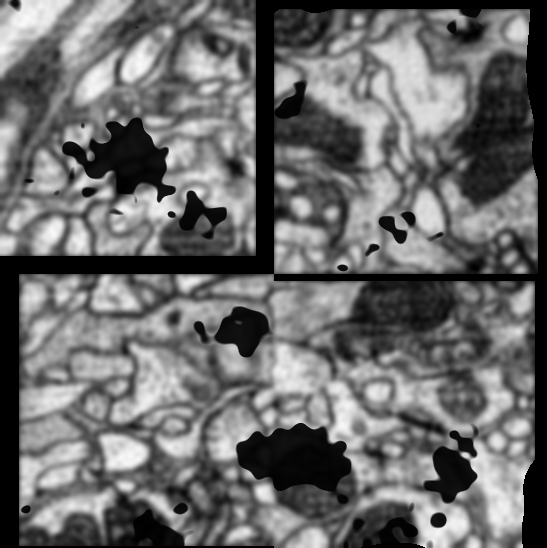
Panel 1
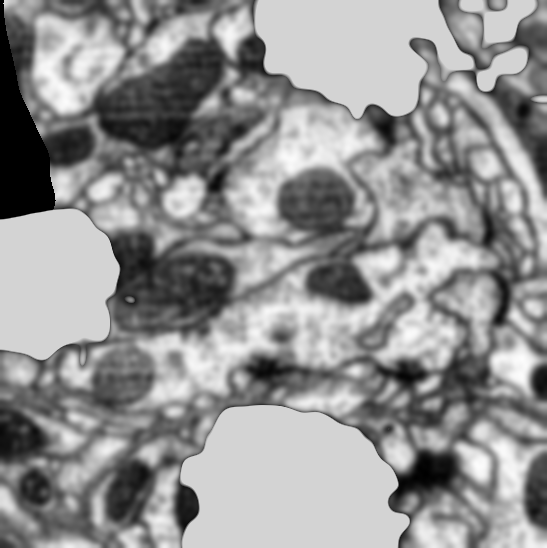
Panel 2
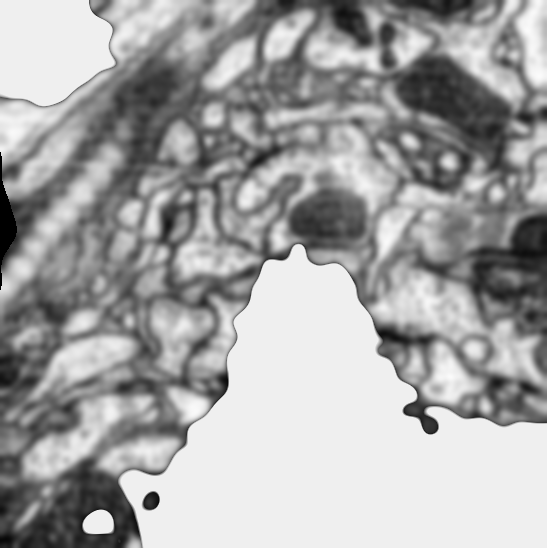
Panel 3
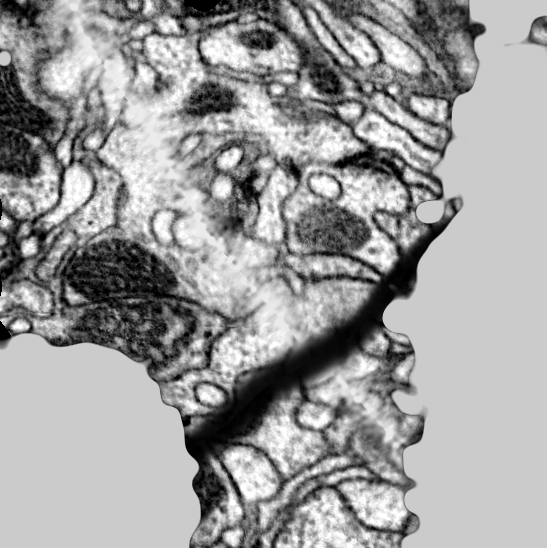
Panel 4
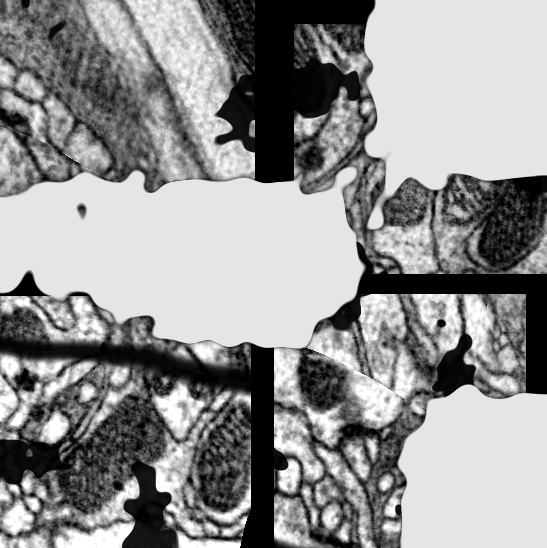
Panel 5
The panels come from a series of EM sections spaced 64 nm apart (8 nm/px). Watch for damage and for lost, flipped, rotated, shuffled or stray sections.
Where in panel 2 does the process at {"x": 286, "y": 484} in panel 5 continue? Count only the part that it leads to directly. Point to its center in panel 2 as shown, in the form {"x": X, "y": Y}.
{"x": 408, "y": 502}

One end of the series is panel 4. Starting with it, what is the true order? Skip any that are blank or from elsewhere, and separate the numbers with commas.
4, 1, 3, 5, 2

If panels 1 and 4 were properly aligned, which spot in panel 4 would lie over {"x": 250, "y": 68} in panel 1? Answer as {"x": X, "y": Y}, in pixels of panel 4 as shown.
{"x": 246, "y": 64}

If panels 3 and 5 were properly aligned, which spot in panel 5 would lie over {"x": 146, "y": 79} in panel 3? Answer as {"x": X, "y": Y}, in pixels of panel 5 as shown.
{"x": 157, "y": 128}

